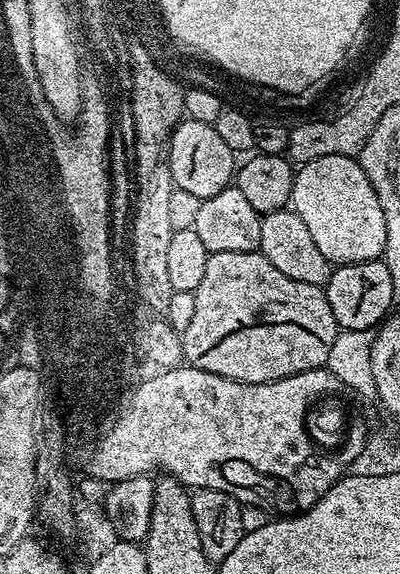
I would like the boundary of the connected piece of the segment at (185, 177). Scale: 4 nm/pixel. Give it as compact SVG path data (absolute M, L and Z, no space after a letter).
M184 119L175 125L169 162L175 187L189 190L189 194L197 194L201 201L213 198L213 194L221 194L221 190L225 190L232 183L237 171L237 153L225 146L214 124L196 120Z

